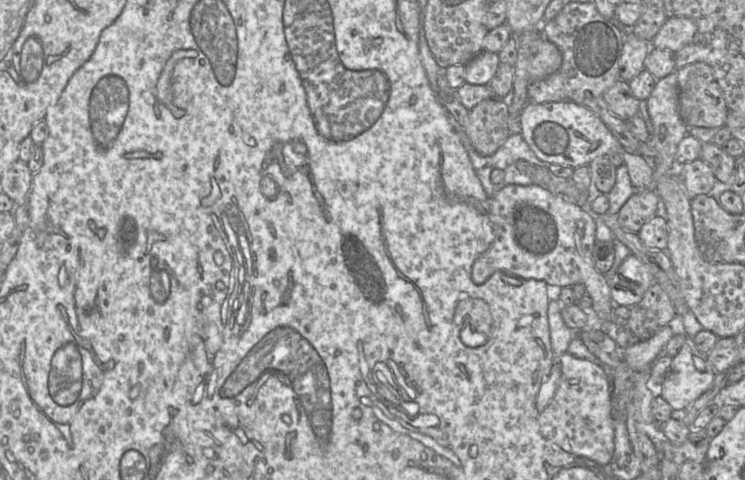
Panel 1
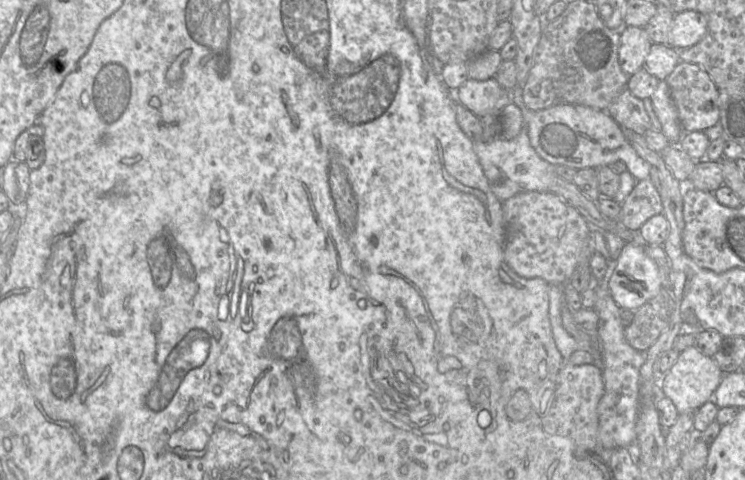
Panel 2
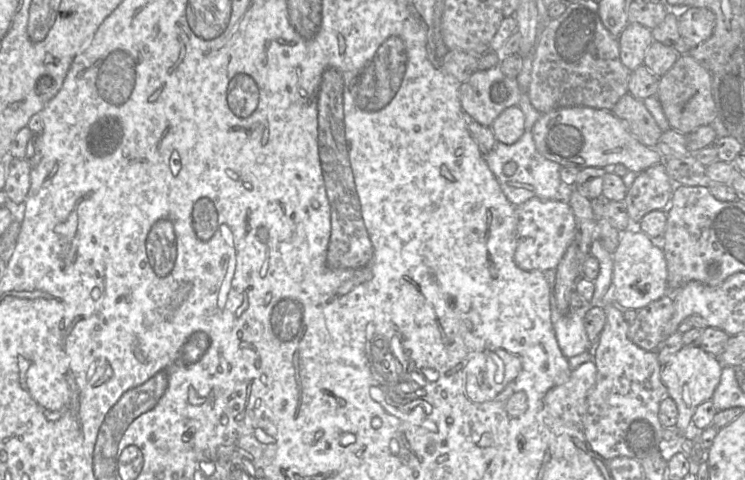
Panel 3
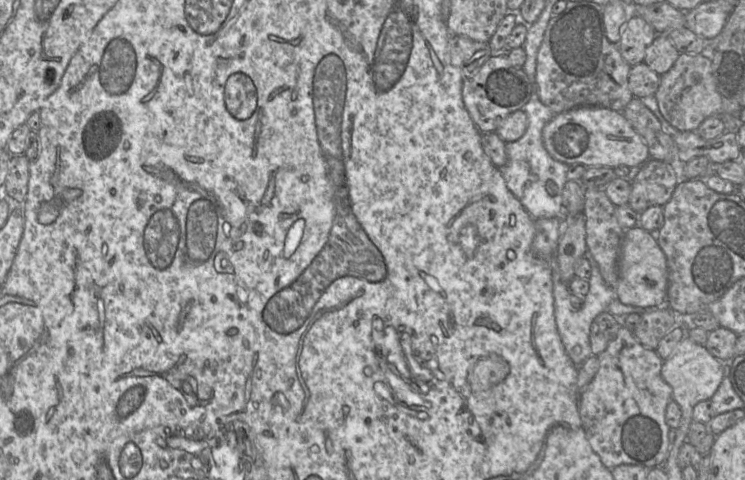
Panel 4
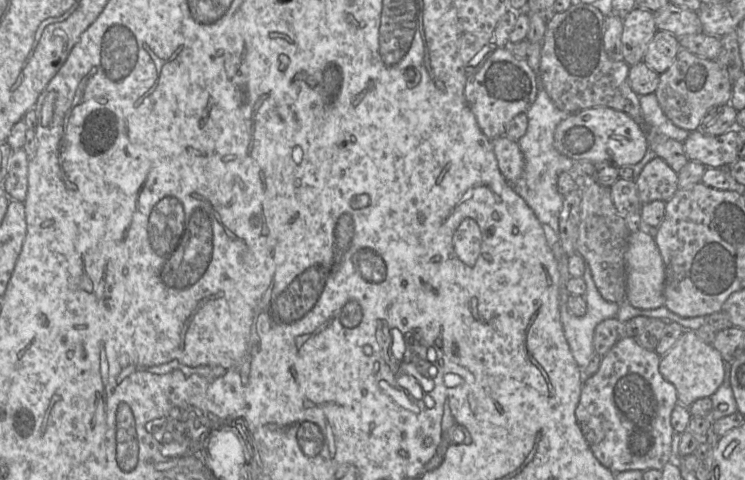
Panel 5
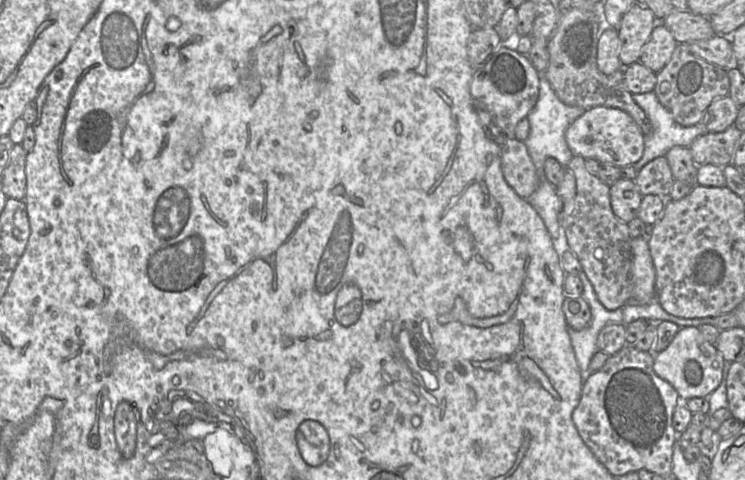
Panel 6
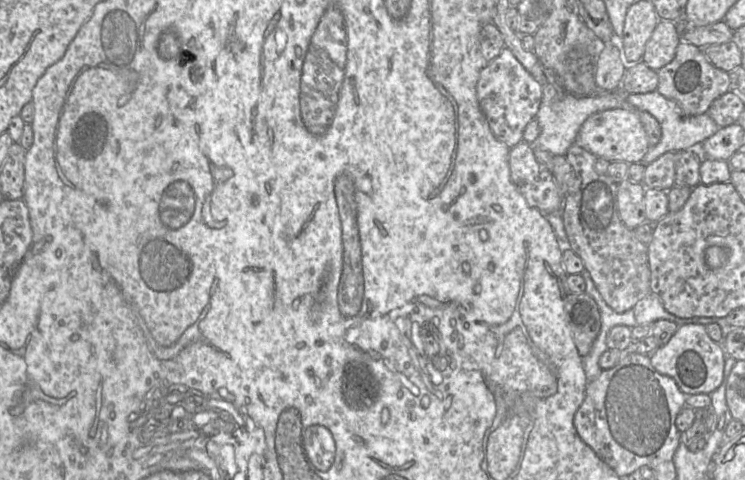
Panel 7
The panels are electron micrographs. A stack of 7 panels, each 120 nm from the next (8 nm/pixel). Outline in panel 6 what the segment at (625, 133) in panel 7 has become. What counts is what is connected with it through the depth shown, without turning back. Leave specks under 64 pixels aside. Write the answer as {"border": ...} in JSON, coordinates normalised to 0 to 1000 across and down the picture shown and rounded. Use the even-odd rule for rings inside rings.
{"border":[[[812,221],[787,229],[761,267],[758,290],[770,323],[830,348],[854,342],[862,329],[866,306],[866,281],[852,250],[834,227]]]}

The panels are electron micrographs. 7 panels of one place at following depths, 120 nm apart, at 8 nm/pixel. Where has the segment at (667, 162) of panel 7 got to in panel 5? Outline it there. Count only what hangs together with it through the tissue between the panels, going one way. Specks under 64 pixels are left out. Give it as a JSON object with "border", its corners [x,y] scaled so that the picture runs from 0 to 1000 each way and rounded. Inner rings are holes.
{"border":[[[879,327],[871,335],[854,373],[862,425],[878,417],[898,419],[910,392],[910,360],[894,335]]]}

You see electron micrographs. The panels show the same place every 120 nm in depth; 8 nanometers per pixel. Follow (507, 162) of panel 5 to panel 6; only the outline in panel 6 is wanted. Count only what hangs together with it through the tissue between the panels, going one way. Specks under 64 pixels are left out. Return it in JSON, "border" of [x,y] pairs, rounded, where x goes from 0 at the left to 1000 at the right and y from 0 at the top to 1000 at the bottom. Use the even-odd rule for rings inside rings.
{"border":[[[689,288],[672,304],[672,348],[678,375],[707,415],[723,388],[725,367],[703,294]]]}

